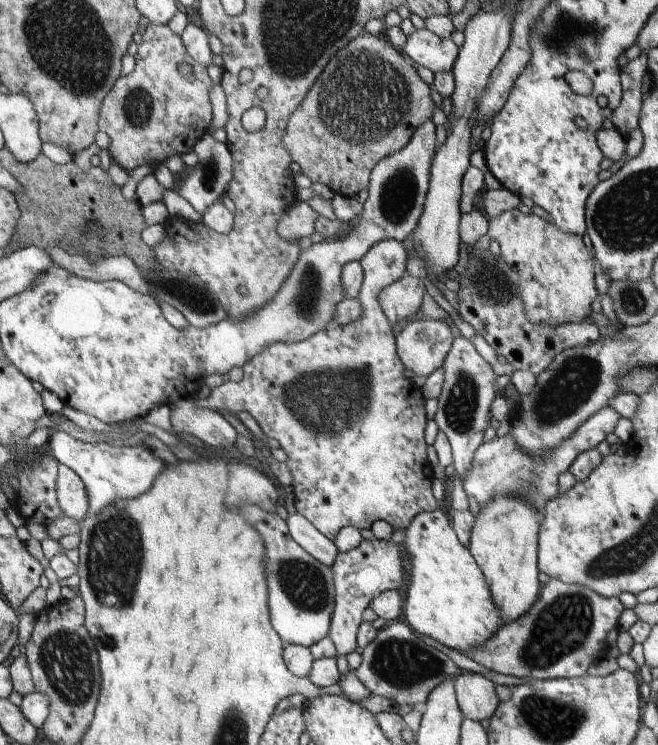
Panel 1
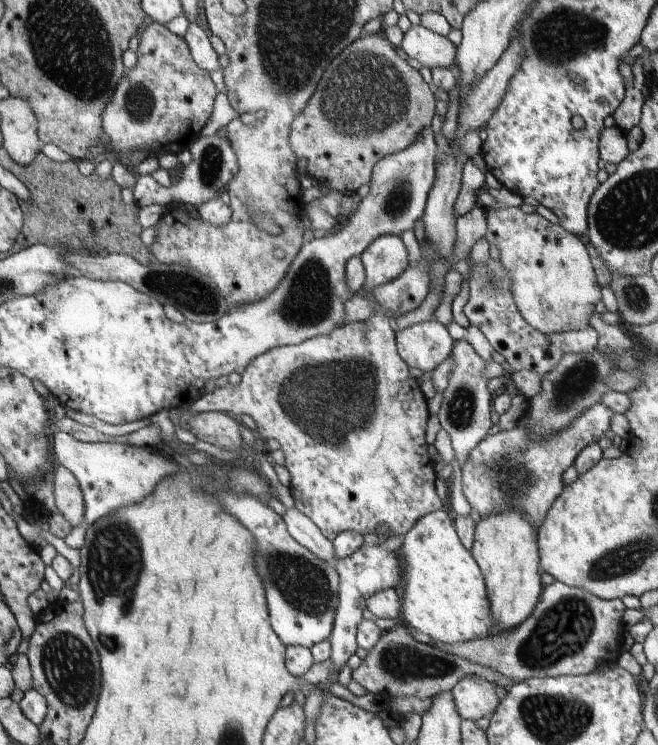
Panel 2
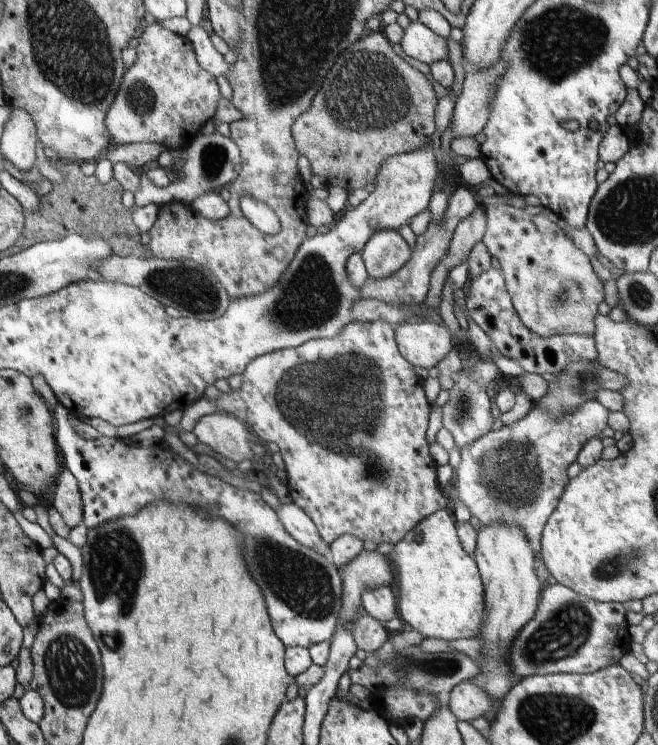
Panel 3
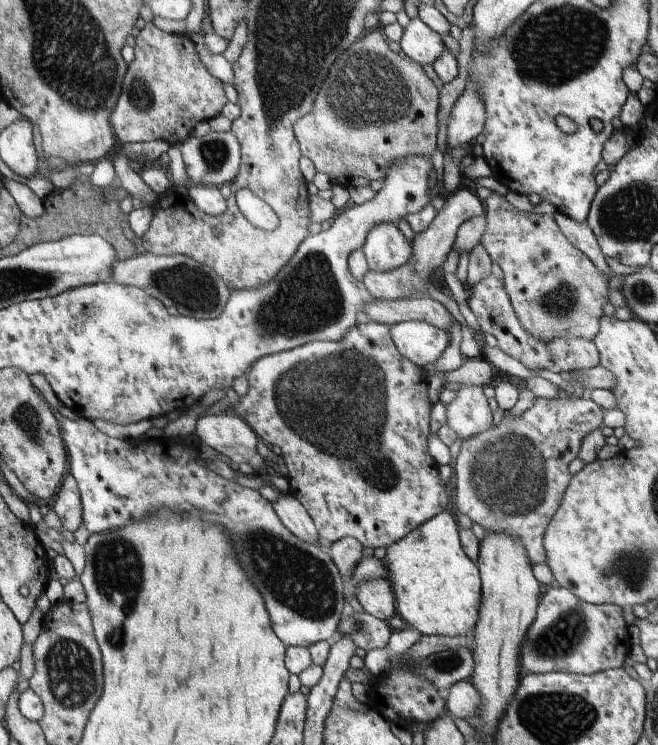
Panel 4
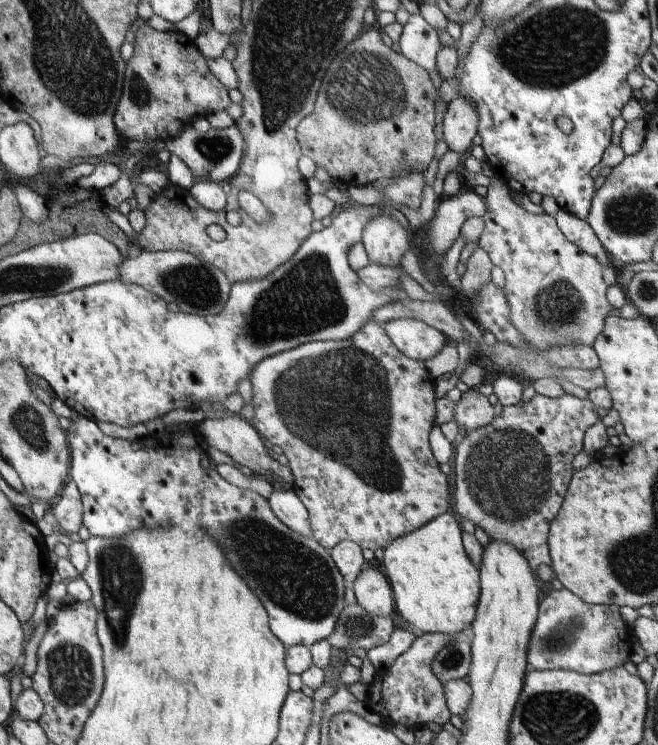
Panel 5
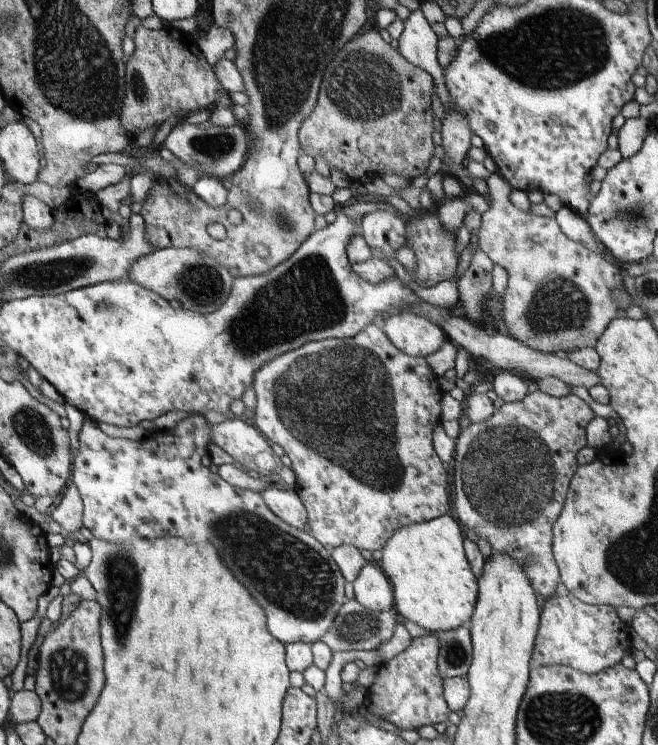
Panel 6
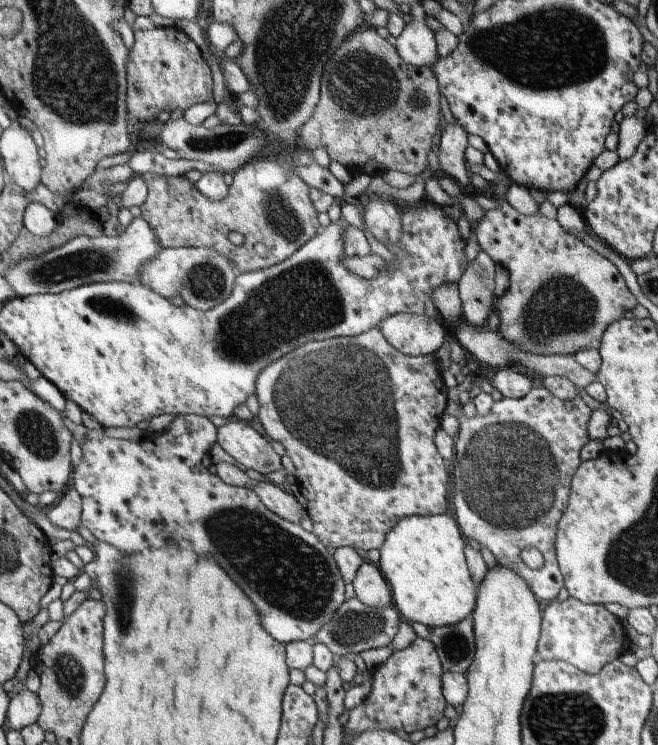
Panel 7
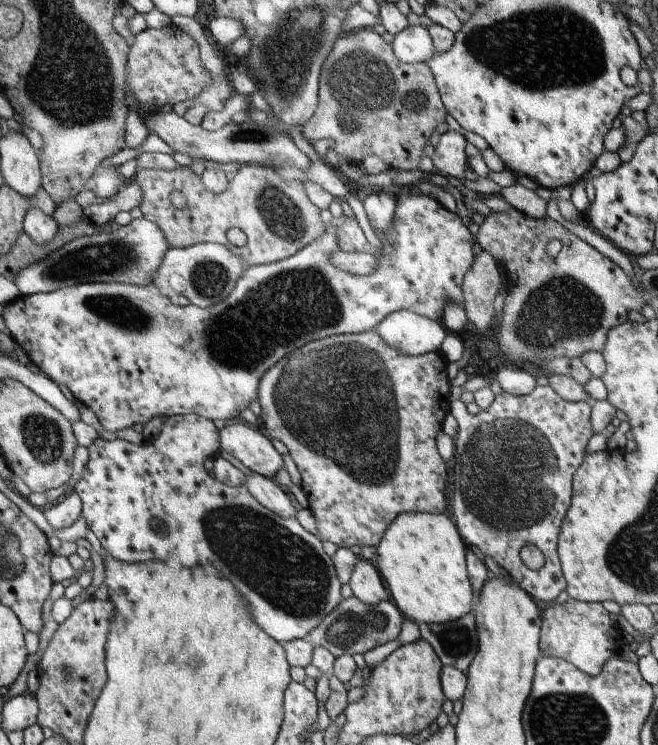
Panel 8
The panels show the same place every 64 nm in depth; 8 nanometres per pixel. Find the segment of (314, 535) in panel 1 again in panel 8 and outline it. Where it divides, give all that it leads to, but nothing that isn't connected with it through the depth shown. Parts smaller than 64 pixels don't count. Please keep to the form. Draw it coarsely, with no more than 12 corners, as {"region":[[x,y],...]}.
{"region":[[249,474],[243,486],[267,510],[295,518],[291,498],[277,482]]}

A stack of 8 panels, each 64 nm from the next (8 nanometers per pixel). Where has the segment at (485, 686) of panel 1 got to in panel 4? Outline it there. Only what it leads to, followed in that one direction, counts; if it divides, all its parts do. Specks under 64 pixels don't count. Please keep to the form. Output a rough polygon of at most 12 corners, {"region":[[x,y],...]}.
{"region":[[469,680],[445,698],[453,718],[473,718],[481,696]]}

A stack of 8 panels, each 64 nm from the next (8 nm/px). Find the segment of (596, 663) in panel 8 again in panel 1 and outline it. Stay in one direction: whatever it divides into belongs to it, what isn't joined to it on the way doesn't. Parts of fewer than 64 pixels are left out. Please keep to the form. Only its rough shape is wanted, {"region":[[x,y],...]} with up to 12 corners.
{"region":[[549,580],[527,614],[459,652],[531,680],[581,678],[625,608]]}

